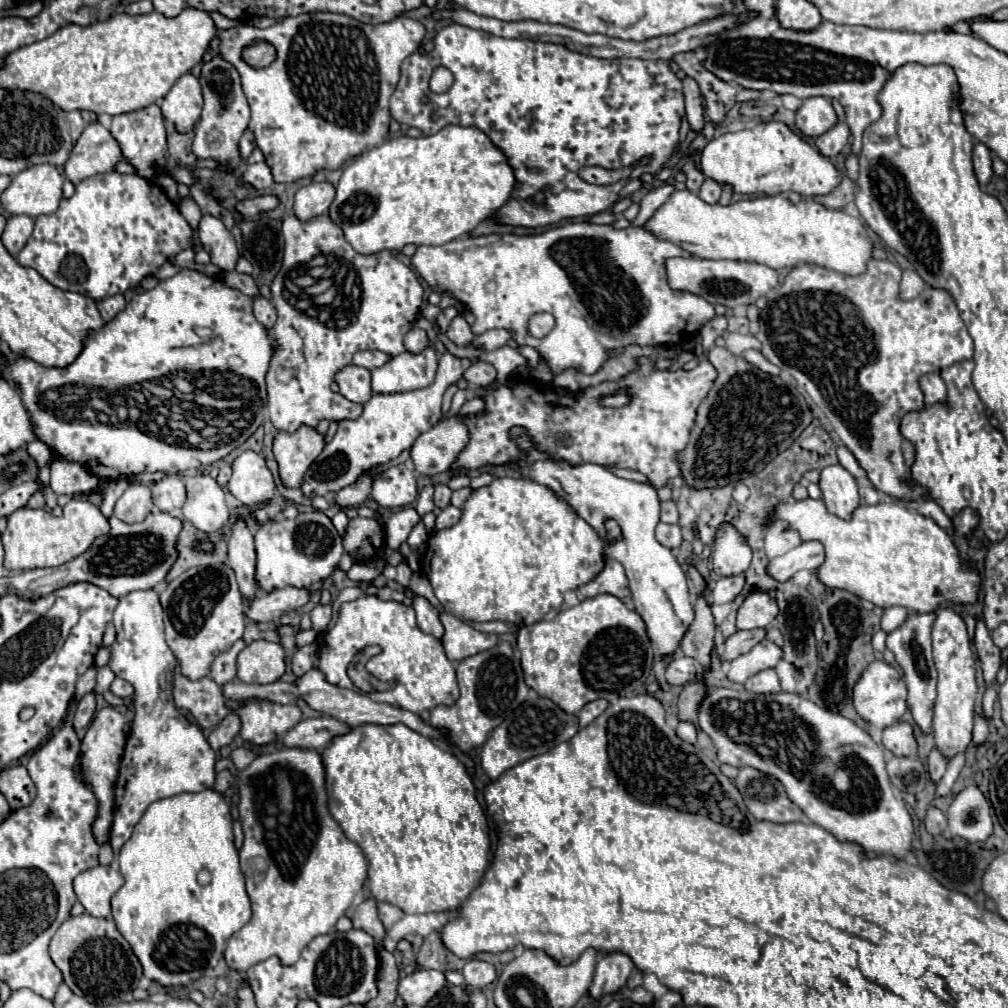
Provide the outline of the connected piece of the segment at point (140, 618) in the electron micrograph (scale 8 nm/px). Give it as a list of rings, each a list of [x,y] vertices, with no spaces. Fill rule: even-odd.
[[[137,590],[123,598],[113,614],[117,628],[117,640],[111,646],[109,668],[117,678],[127,680],[133,686],[133,722],[127,736],[125,752],[121,758],[119,778],[115,786],[115,808],[111,826],[111,846],[115,854],[131,838],[135,824],[155,800],[169,798],[181,792],[201,792],[215,784],[215,762],[217,756],[207,744],[201,728],[187,722],[177,712],[169,692],[167,700],[161,698],[159,676],[171,668],[175,672],[175,654],[163,636],[163,608],[155,590]]]

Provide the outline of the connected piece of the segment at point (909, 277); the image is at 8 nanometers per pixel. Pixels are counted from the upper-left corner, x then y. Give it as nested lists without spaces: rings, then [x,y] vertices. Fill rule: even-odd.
[[[905,270],[901,284],[899,284],[899,298],[901,300],[911,300],[915,296],[919,296],[923,292],[925,284],[921,280],[921,276],[915,270]]]

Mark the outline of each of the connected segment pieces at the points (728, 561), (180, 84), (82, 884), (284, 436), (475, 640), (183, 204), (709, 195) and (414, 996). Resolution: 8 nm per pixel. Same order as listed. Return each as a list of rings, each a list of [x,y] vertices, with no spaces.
[[[723,524],[713,546],[713,570],[717,576],[743,574],[752,560],[752,551],[731,526]]]
[[[183,74],[169,94],[163,98],[161,110],[165,120],[173,122],[177,132],[187,134],[195,128],[199,122],[203,108],[203,96],[201,96],[201,84],[193,74]]]
[[[95,866],[81,872],[75,878],[77,900],[85,906],[91,916],[109,918],[111,916],[111,896],[123,886],[121,872],[109,866]]]
[[[301,426],[295,434],[279,432],[273,442],[273,454],[279,464],[279,476],[283,486],[301,488],[303,474],[315,462],[325,446],[325,438],[309,426]]]
[[[441,612],[439,620],[445,628],[441,644],[443,644],[445,654],[451,662],[459,662],[467,656],[479,654],[479,652],[493,648],[497,644],[495,634],[483,634],[449,612]]]
[[[191,196],[183,198],[183,200],[179,202],[179,210],[181,210],[181,214],[185,216],[185,220],[191,224],[191,228],[197,230],[197,224],[199,224],[199,218],[201,218],[201,210],[199,210],[199,206],[195,204],[195,200],[193,200]]]
[[[705,180],[699,188],[699,198],[705,200],[707,204],[717,204],[721,196],[721,184],[715,180]]]
[[[415,970],[413,974],[399,980],[397,994],[407,1006],[425,1006],[439,988],[447,984],[445,974],[439,970]]]

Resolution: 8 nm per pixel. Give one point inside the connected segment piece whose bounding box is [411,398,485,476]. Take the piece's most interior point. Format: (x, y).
(434, 451)

